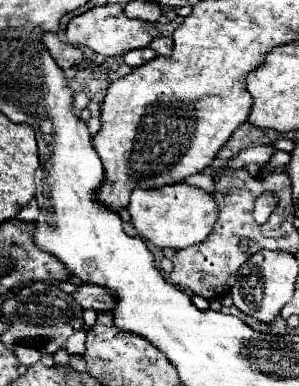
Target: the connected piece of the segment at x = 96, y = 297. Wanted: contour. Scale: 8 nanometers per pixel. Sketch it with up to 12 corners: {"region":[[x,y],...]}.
{"region":[[79,285],[73,299],[83,309],[111,311],[115,295],[107,287]]}

